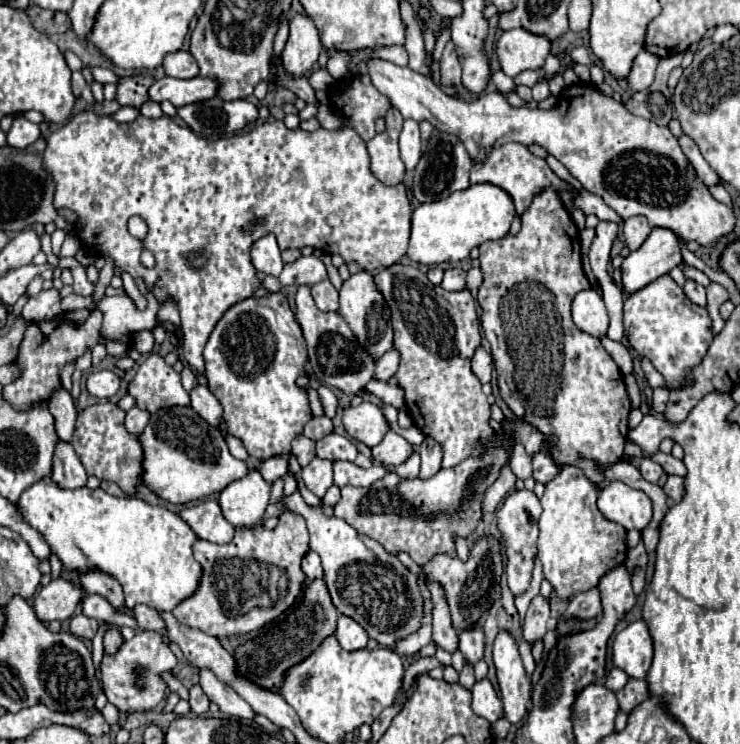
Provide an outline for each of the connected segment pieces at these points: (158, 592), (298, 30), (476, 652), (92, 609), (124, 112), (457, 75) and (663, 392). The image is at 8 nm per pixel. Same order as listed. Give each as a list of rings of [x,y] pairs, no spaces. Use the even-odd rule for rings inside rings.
[[[51,478],[27,488],[17,508],[45,536],[67,568],[81,572],[95,566],[115,576],[123,586],[127,608],[147,604],[171,612],[199,586],[201,566],[191,552],[197,536],[167,508],[151,506],[139,498],[115,498],[101,488],[63,490]]]
[[[293,14],[289,24],[289,38],[281,52],[281,66],[291,78],[305,76],[319,58],[321,40],[309,16]]]
[[[477,622],[477,626],[473,626],[473,630],[463,630],[459,634],[459,650],[463,652],[465,660],[469,660],[471,664],[475,664],[479,658],[483,658],[485,634],[481,630],[481,622]]]
[[[89,594],[83,602],[81,602],[81,610],[85,616],[95,618],[99,622],[111,622],[117,626],[131,626],[137,628],[137,622],[133,618],[127,618],[125,614],[115,614],[113,606],[109,604],[109,600],[101,598],[99,594]]]
[[[125,106],[125,108],[119,108],[115,114],[111,114],[113,120],[121,122],[121,124],[129,124],[129,122],[135,122],[135,118],[139,116],[141,112],[137,108],[131,108],[131,106]]]
[[[449,40],[441,56],[441,82],[455,86],[461,82],[461,60],[457,58],[457,48]]]
[[[655,388],[653,390],[653,410],[663,414],[667,402],[669,402],[669,390],[667,388]]]

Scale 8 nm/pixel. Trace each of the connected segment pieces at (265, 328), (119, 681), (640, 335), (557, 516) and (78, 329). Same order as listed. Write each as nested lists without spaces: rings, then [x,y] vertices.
[[[267,292],[263,298],[245,298],[233,304],[217,322],[211,332],[203,358],[205,358],[205,376],[209,382],[209,390],[217,396],[223,406],[223,418],[227,420],[229,434],[239,438],[247,452],[259,460],[267,460],[277,454],[291,452],[291,442],[303,434],[305,424],[313,418],[309,406],[309,394],[305,388],[297,384],[299,376],[307,376],[307,346],[301,332],[301,326],[291,326],[291,318],[285,314],[293,314],[289,300],[283,292]]]
[[[137,632],[131,640],[123,640],[115,654],[103,654],[101,660],[101,682],[103,692],[111,704],[115,704],[125,714],[147,712],[159,706],[165,698],[167,682],[163,680],[163,672],[173,672],[177,666],[177,658],[165,638],[157,632]]]
[[[669,274],[653,280],[643,290],[627,296],[623,320],[625,320],[625,336],[631,350],[641,358],[651,360],[651,364],[665,378],[669,390],[679,390],[687,386],[687,384],[673,384],[673,380],[681,382],[693,366],[699,366],[713,340],[711,318],[707,310],[693,304],[685,296],[683,288],[677,286]]]
[[[563,466],[559,474],[545,484],[545,494],[541,498],[543,514],[539,518],[539,560],[543,564],[543,576],[551,582],[555,592],[563,598],[569,600],[577,592],[589,590],[599,584],[599,580],[613,568],[621,566],[627,558],[627,530],[621,524],[615,524],[607,520],[599,510],[597,510],[597,494],[603,490],[601,484],[589,482],[585,478],[583,470],[579,466]]]
[[[93,310],[85,322],[71,322],[65,316],[55,316],[49,320],[37,320],[29,322],[21,346],[17,350],[17,356],[13,364],[19,368],[17,380],[3,386],[3,398],[15,408],[15,410],[29,410],[29,406],[47,402],[53,396],[53,390],[61,388],[61,370],[67,364],[75,364],[77,358],[81,358],[87,350],[91,350],[95,344],[105,344],[107,354],[113,358],[123,358],[129,350],[129,342],[121,342],[115,338],[107,338],[101,332],[103,326],[103,314],[99,310]]]

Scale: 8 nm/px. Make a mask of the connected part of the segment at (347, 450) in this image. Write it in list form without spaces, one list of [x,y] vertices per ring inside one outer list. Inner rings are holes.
[[[335,432],[323,436],[321,440],[317,440],[317,456],[319,458],[327,458],[327,460],[349,460],[355,462],[357,458],[357,448],[353,446],[351,440],[347,440],[345,436],[339,436]]]

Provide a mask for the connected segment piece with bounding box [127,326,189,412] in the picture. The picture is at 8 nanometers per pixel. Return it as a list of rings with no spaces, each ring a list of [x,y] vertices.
[[[157,326],[153,330],[155,350],[139,366],[137,376],[129,382],[129,394],[137,400],[139,408],[157,412],[159,408],[171,406],[189,406],[189,394],[181,386],[179,374],[159,356],[159,346],[165,340],[165,328]]]

